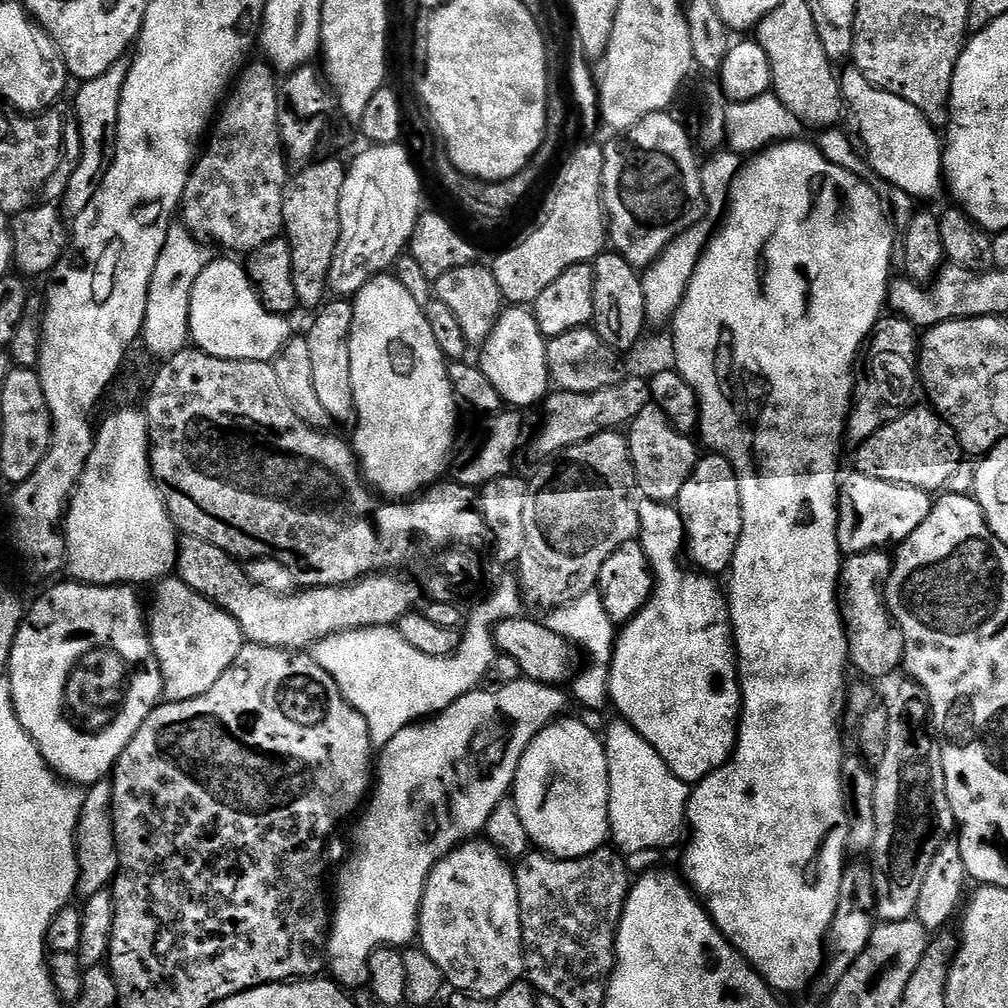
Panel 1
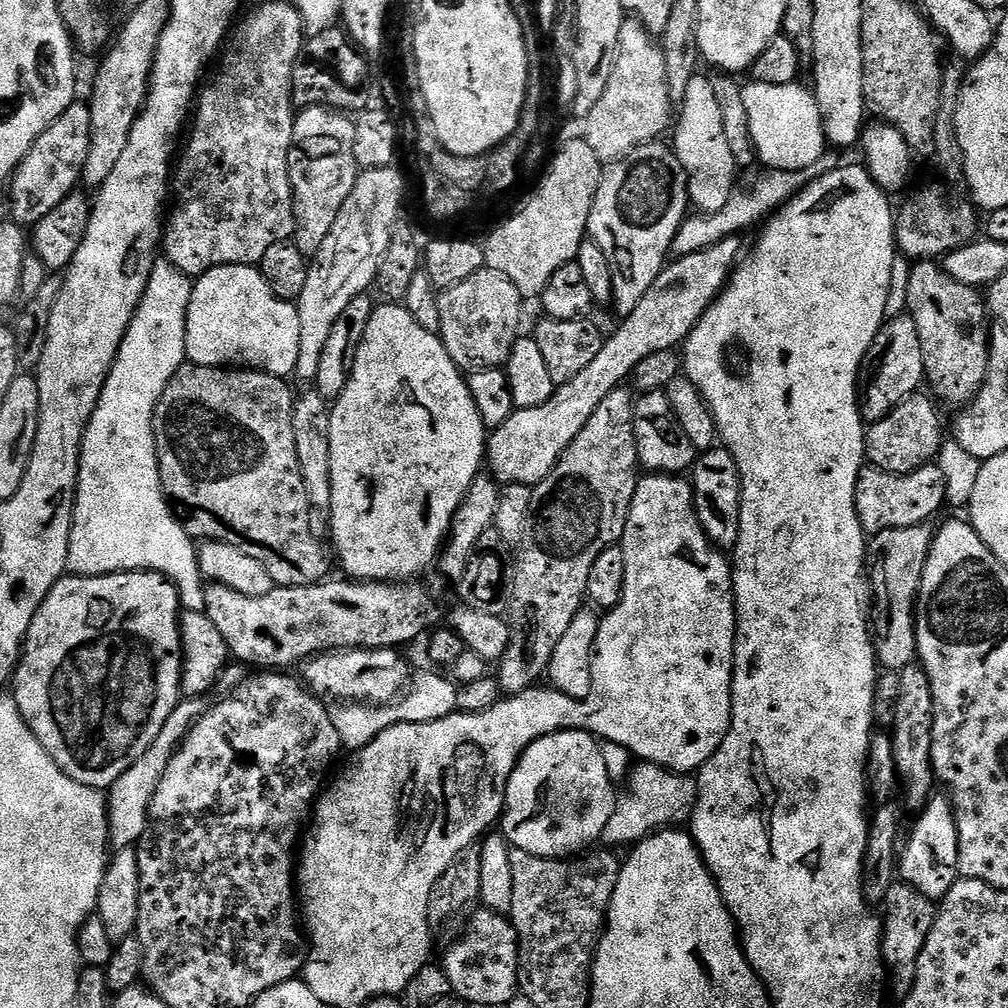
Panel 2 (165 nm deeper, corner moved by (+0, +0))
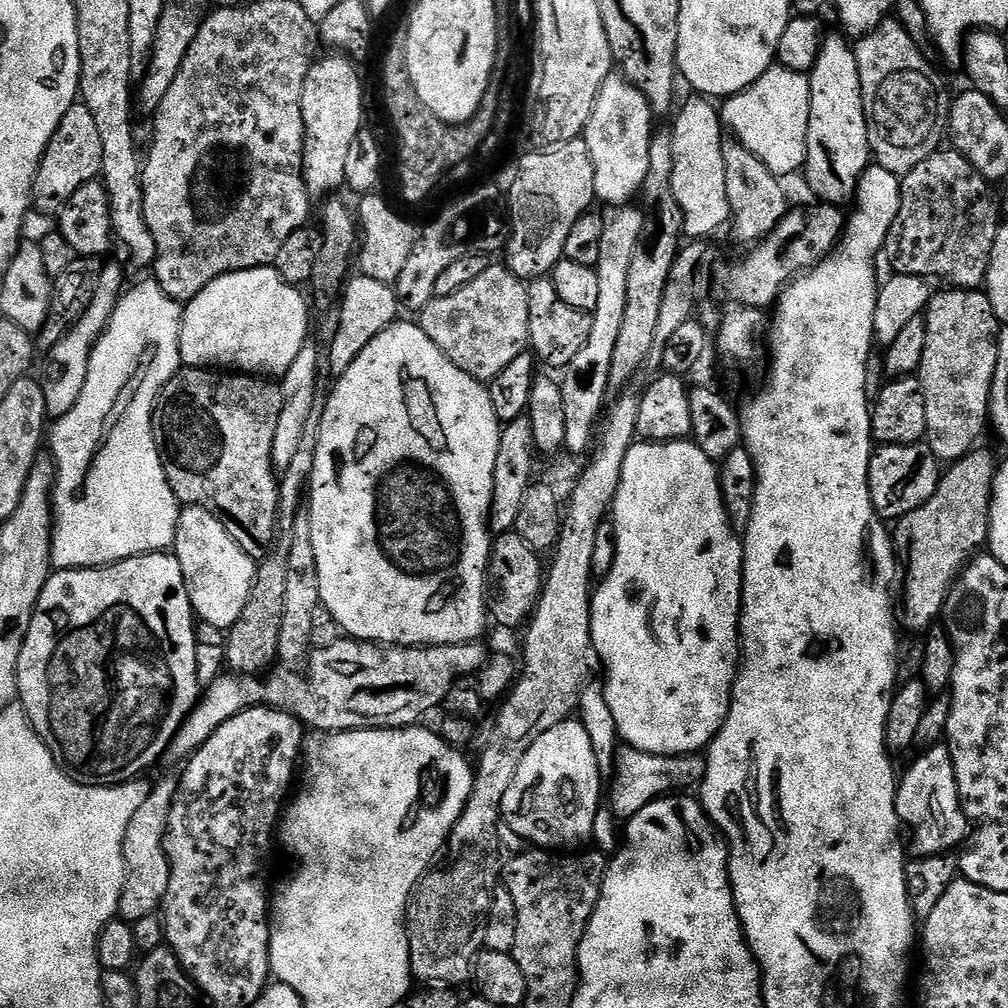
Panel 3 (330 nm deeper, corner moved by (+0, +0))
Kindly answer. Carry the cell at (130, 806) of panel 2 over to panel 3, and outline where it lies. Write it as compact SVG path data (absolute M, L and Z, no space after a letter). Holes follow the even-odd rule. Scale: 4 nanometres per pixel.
M351 638L339 639L325 648L317 647L309 655L305 676L299 676L299 671L291 667L280 666L267 673L268 680L255 675L218 677L203 689L196 707L176 731L166 760L172 764L187 761L222 722L257 706L279 708L320 734L352 732L356 728L410 728L419 725L427 712L443 705L453 684L475 677L490 655L483 639L464 644L430 644L426 648L384 647Z

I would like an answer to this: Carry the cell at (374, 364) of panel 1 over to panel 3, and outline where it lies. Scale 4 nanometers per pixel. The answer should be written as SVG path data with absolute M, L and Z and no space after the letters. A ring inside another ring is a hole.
M408 318L397 319L395 324L386 326L386 330L382 330L382 334L374 337L370 346L366 346L366 350L362 350L362 354L358 354L358 358L354 358L350 370L346 370L346 374L342 374L335 381L336 385L333 386L332 393L326 396L320 433L318 434L318 450L314 458L314 470L310 481L310 503L306 508L310 518L310 538L314 542L314 562L318 562L318 594L323 611L332 615L333 622L344 631L341 633L345 637L362 640L366 644L378 644L394 648L426 648L430 644L464 644L468 640L479 640L485 635L483 632L484 620L486 621L488 559L492 557L492 542L494 539L493 533L488 527L488 514L492 510L494 462L498 462L502 425L499 418L494 414L494 406L490 406L490 394L487 387L470 374L458 370L458 366L454 366L454 362L450 362L450 358L446 358L446 354L442 354L442 350L438 350L438 346L434 346L434 342L430 342L430 338L426 338L426 330L422 330L419 323L412 321L411 324L410 321L404 319Z

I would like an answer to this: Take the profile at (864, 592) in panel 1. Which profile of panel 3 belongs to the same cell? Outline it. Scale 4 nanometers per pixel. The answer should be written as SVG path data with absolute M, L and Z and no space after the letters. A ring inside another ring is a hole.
M977 447L975 450L963 456L960 460L953 460L947 465L946 471L941 475L938 486L934 490L934 494L930 498L930 502L926 502L922 506L918 506L918 510L910 510L910 514L906 514L902 519L895 521L894 524L894 551L898 557L899 563L902 565L902 584L904 580L904 605L899 605L898 620L908 634L924 634L929 631L928 627L932 623L939 621L944 609L944 602L948 597L948 589L956 583L956 577L963 572L964 567L969 560L973 559L987 545L988 531L990 530L990 510L992 509L992 484L996 480L996 469L998 467L998 460L995 460L986 449Z

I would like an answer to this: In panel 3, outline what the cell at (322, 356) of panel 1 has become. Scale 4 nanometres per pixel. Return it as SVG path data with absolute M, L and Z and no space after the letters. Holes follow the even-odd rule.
M356 274L345 283L342 289L342 295L338 301L338 319L336 321L336 333L332 336L327 345L328 356L326 352L326 368L333 372L333 377L339 378L350 370L350 365L354 363L354 358L370 346L370 342L386 326L395 324L398 319L398 301L396 299L395 287L391 284L374 282L374 278Z

